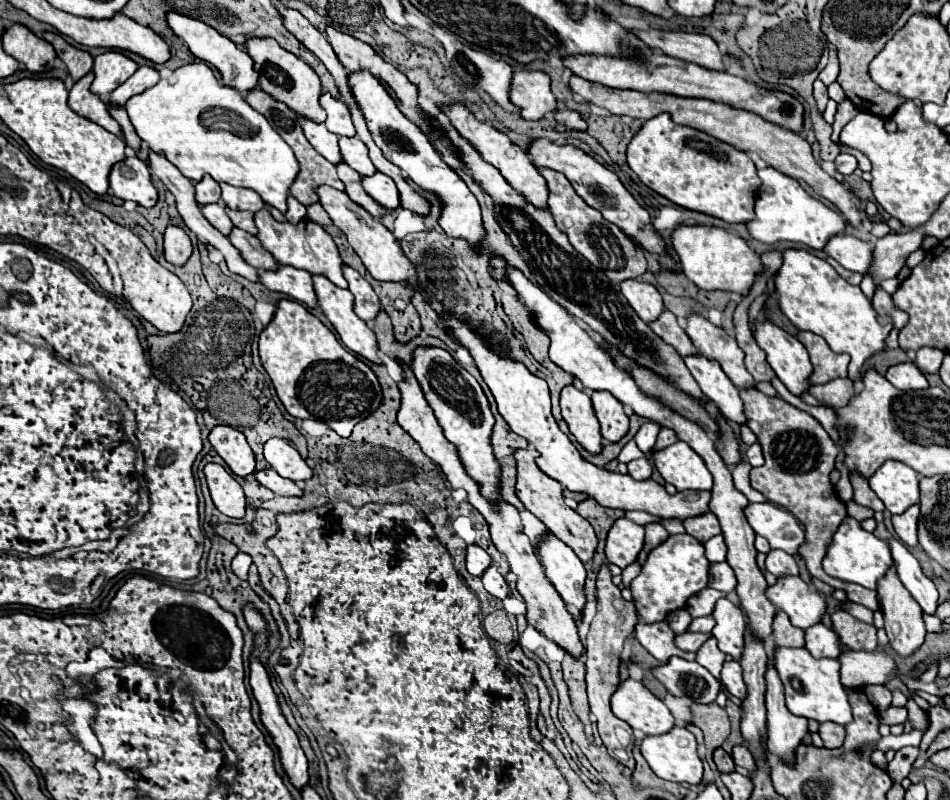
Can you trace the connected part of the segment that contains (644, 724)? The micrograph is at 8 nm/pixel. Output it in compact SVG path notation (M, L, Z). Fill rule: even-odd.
M625 679L611 697L613 713L629 723L633 729L641 729L645 735L667 733L675 719L667 705L657 699L641 681Z

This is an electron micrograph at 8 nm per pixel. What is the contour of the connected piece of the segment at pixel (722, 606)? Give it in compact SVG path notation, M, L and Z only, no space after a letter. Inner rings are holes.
M727 597L719 599L713 609L713 637L719 641L719 649L733 659L739 659L743 653L743 633L745 633L745 615L739 605Z

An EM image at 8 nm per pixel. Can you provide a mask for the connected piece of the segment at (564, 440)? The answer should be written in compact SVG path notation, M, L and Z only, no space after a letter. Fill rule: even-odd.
M443 317L443 323L449 327L455 341L459 341L463 347L467 347L469 353L473 355L473 359L475 359L485 383L489 385L489 389L497 401L497 407L499 407L503 419L509 423L509 427L517 435L535 443L535 449L539 451L539 457L537 457L539 469L543 473L547 473L549 477L557 479L565 489L583 491L589 497L593 497L597 503L601 503L603 507L613 507L613 509L623 509L623 511L639 509L639 511L647 511L657 517L687 519L687 517L701 515L701 513L709 511L711 491L686 490L669 495L665 491L665 487L653 479L635 481L629 475L607 471L607 469L597 467L597 465L589 463L587 459L583 459L581 453L577 451L577 447L557 427L557 423L551 415L551 395L549 395L547 381L529 373L529 369L523 363L511 361L507 357L499 357L495 351L487 349L483 339L479 335L475 335L467 323L457 321L453 317Z

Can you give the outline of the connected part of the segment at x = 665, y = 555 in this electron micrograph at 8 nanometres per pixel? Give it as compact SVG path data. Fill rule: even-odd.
M689 533L669 535L661 545L657 545L647 561L643 563L641 573L631 581L631 593L637 607L637 615L647 621L663 621L669 611L685 607L687 599L699 593L709 583L709 559L705 557L705 547Z

